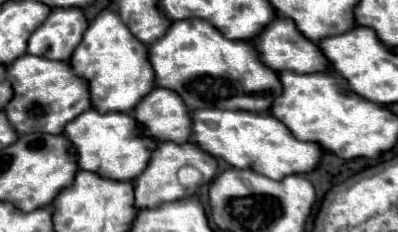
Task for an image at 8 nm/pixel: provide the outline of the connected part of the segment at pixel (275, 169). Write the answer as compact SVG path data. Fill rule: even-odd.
M197 109L193 119L193 141L207 153L225 159L237 169L253 169L265 177L281 181L287 175L313 171L321 157L321 145L313 141L299 141L293 133L271 113L247 113L227 109Z

